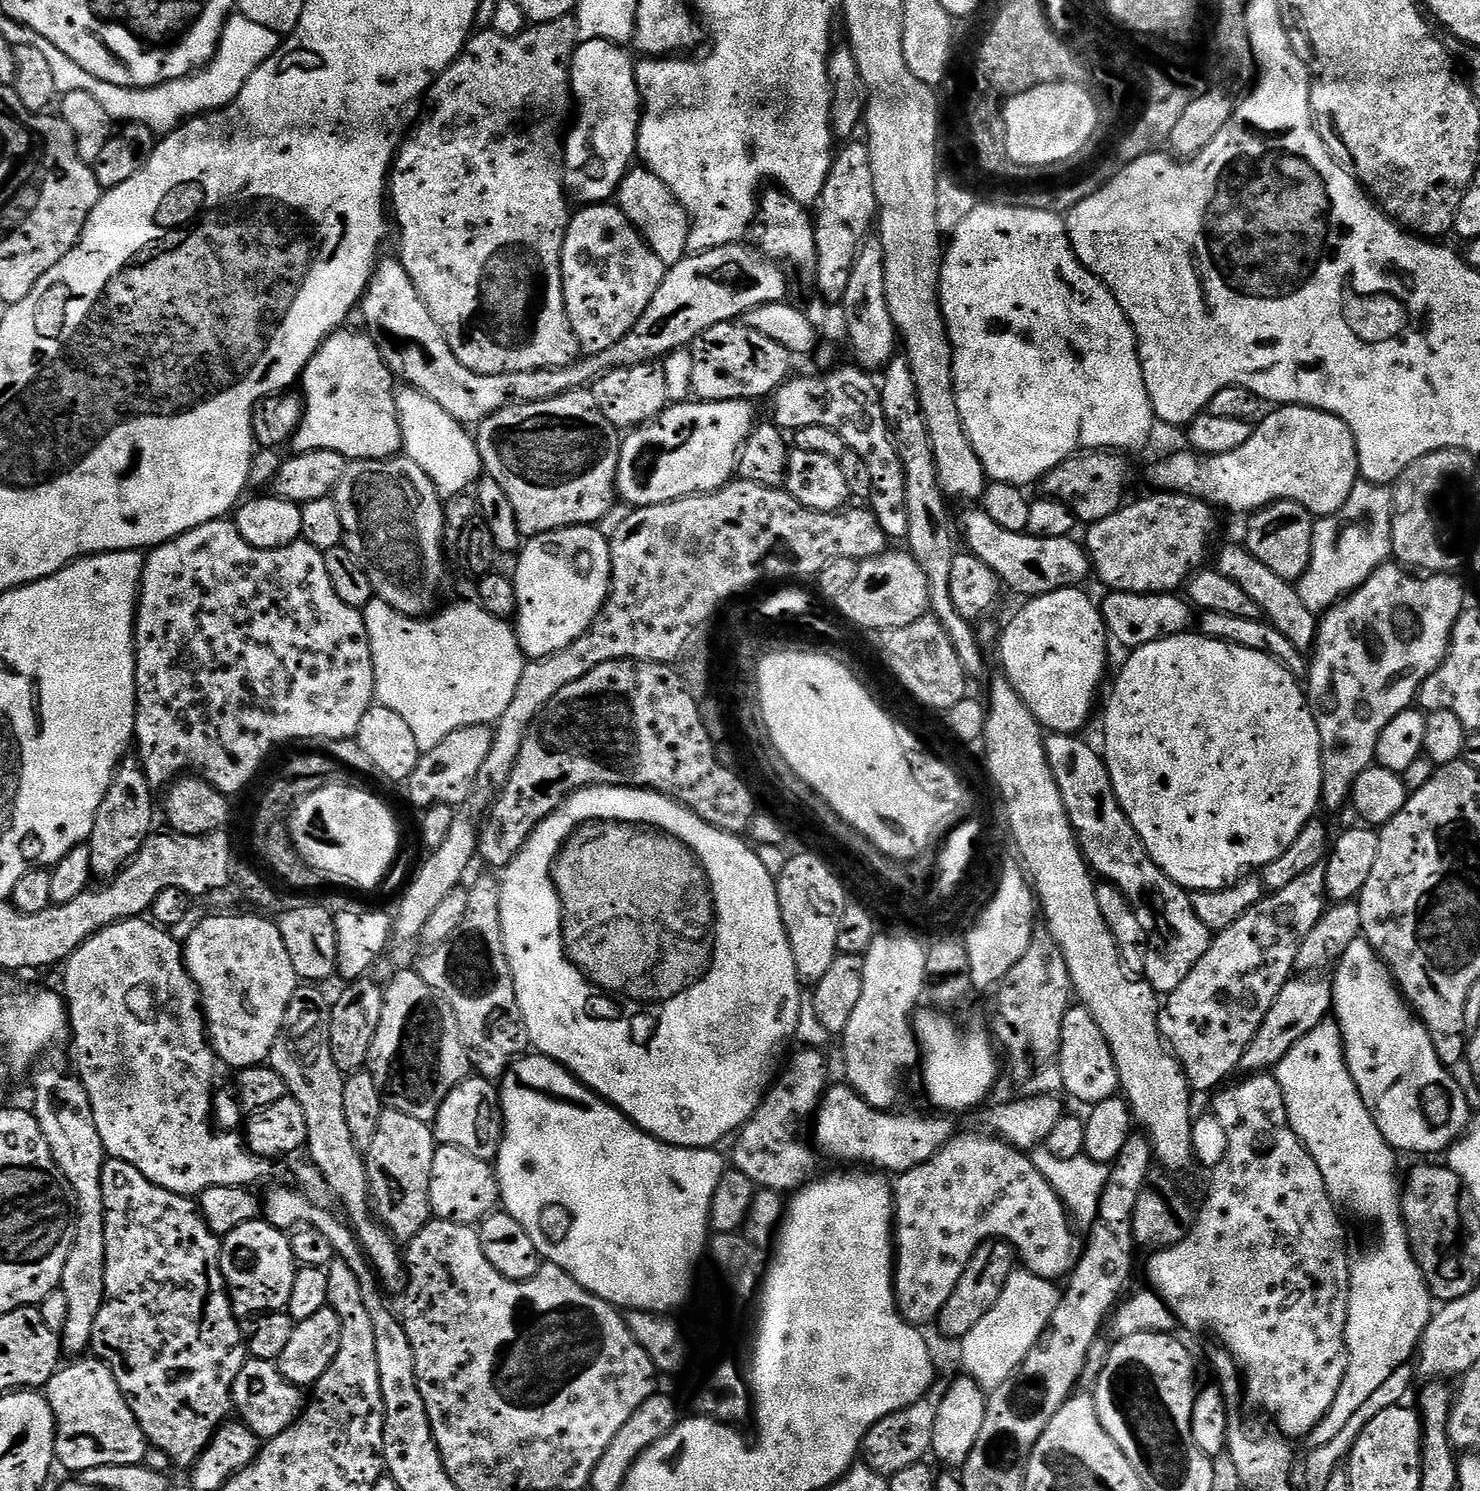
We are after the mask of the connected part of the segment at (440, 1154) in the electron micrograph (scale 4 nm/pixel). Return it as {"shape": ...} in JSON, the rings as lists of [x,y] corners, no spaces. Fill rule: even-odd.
{"shape":[[[453,1144],[439,1145],[432,1167],[428,1201],[432,1207],[431,1215],[437,1220],[479,1225],[497,1211],[500,1204],[500,1184],[496,1180],[495,1167],[489,1161],[467,1152],[465,1148]]]}

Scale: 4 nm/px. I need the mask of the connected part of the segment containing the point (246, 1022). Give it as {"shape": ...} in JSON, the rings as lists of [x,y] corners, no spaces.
{"shape":[[[205,915],[194,934],[182,944],[184,964],[200,987],[212,1051],[232,1070],[269,1059],[298,987],[298,977],[279,927],[263,915],[252,915],[256,916]]]}

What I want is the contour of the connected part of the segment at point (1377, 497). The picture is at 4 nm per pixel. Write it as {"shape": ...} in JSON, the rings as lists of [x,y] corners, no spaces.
{"shape":[[[1358,482],[1346,498],[1346,502],[1334,516],[1321,516],[1316,520],[1316,529],[1312,535],[1312,553],[1308,568],[1298,581],[1298,591],[1302,602],[1310,611],[1323,614],[1333,608],[1339,600],[1364,582],[1374,570],[1378,570],[1393,555],[1392,551],[1392,492],[1383,484]]]}

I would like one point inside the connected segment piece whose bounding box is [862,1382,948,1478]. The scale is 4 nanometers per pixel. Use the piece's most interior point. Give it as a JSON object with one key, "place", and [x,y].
{"place":[901,1439]}

